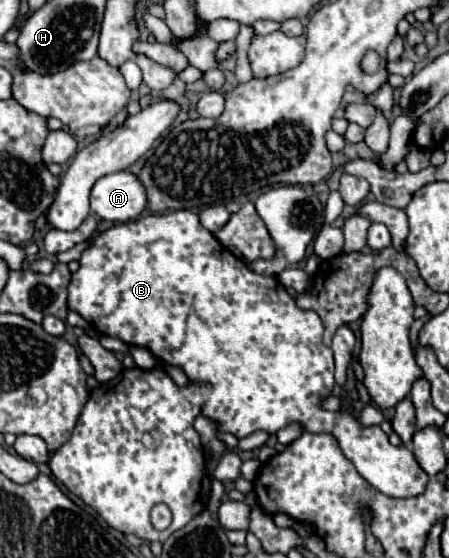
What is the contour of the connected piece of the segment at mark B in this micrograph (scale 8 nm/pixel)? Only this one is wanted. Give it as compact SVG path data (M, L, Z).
M187 209L181 211L173 211L173 213L165 213L165 215L147 215L143 219L137 221L127 221L127 223L119 223L109 227L107 231L97 233L89 247L83 251L81 259L79 259L79 271L73 273L71 283L69 283L69 299L67 299L67 307L71 311L77 311L85 321L89 321L91 325L95 325L97 331L101 331L103 335L111 335L121 339L127 345L137 345L137 347L145 347L149 349L159 361L167 363L167 365L175 365L181 367L185 371L185 375L189 377L189 381L193 383L201 383L201 385L211 385L211 393L207 397L207 401L201 407L201 415L215 421L217 429L235 435L237 439L247 437L255 431L267 431L269 435L275 435L279 429L283 429L289 423L301 423L305 427L305 431L309 433L331 433L337 439L337 445L341 449L341 453L355 465L355 469L359 471L359 475L363 479L367 479L377 491L389 495L389 497L415 497L421 495L425 491L427 485L427 473L419 467L419 463L415 461L413 453L401 445L401 447L393 447L389 443L389 437L381 431L379 425L373 427L365 427L359 423L359 419L353 415L353 411L349 409L349 413L331 413L325 411L321 407L321 399L329 397L333 391L333 351L329 347L323 345L323 321L321 317L311 311L311 309L299 309L295 305L295 299L285 291L285 287L281 285L281 281L273 275L259 275L255 271L251 271L241 259L237 259L231 251L227 251L211 231L207 231L201 223L199 217Z

